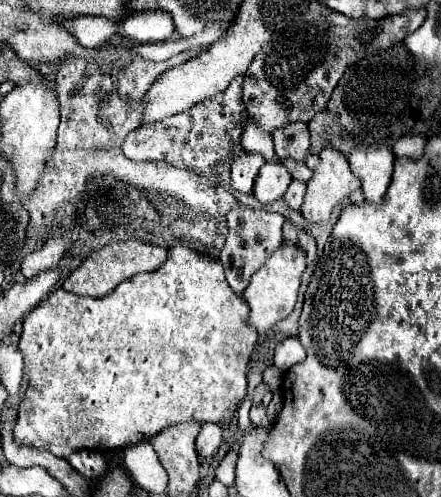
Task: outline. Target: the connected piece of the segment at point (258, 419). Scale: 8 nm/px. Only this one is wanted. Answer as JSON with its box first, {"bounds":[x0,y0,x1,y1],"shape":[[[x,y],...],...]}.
{"bounds":[250,407,268,427],"shape":[[[254,407],[254,409],[250,409],[250,421],[252,421],[252,427],[266,427],[268,425],[268,413],[266,413],[266,409],[264,407]]]}

